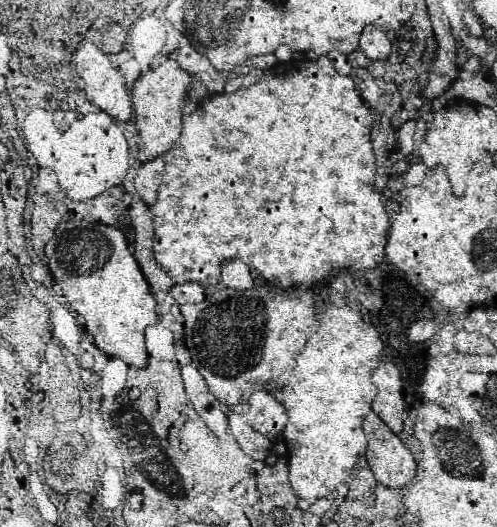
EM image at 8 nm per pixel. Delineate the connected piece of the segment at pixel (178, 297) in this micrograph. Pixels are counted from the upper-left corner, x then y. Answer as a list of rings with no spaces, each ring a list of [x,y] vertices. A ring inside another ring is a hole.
[[[186,282],[186,284],[178,284],[178,286],[172,286],[170,290],[170,296],[176,300],[176,302],[200,302],[204,298],[202,294],[202,286],[194,284],[194,282]]]

